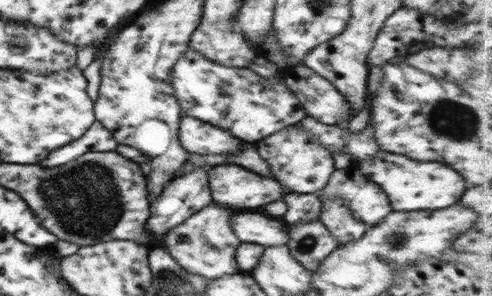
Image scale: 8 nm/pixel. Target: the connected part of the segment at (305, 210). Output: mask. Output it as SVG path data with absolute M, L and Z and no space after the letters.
M290 192L290 194L286 194L284 202L286 202L288 210L284 214L284 220L288 224L304 224L305 222L319 220L321 201L315 193L301 195Z

